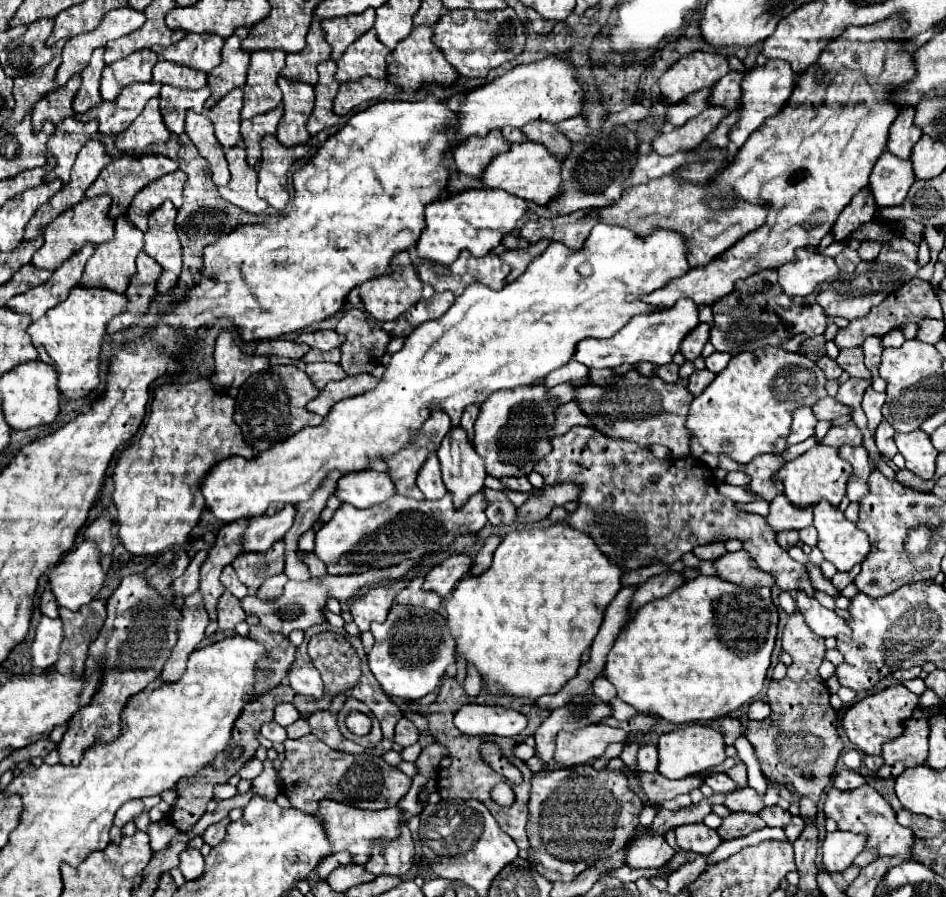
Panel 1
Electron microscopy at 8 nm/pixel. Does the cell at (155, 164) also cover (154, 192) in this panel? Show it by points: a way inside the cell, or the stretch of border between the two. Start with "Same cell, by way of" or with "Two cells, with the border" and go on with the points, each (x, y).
Two cells, with the border (130, 205), (143, 187), (147, 187), (149, 183), (156, 181), (159, 177), (163, 177), (163, 175), (168, 175), (178, 170)

